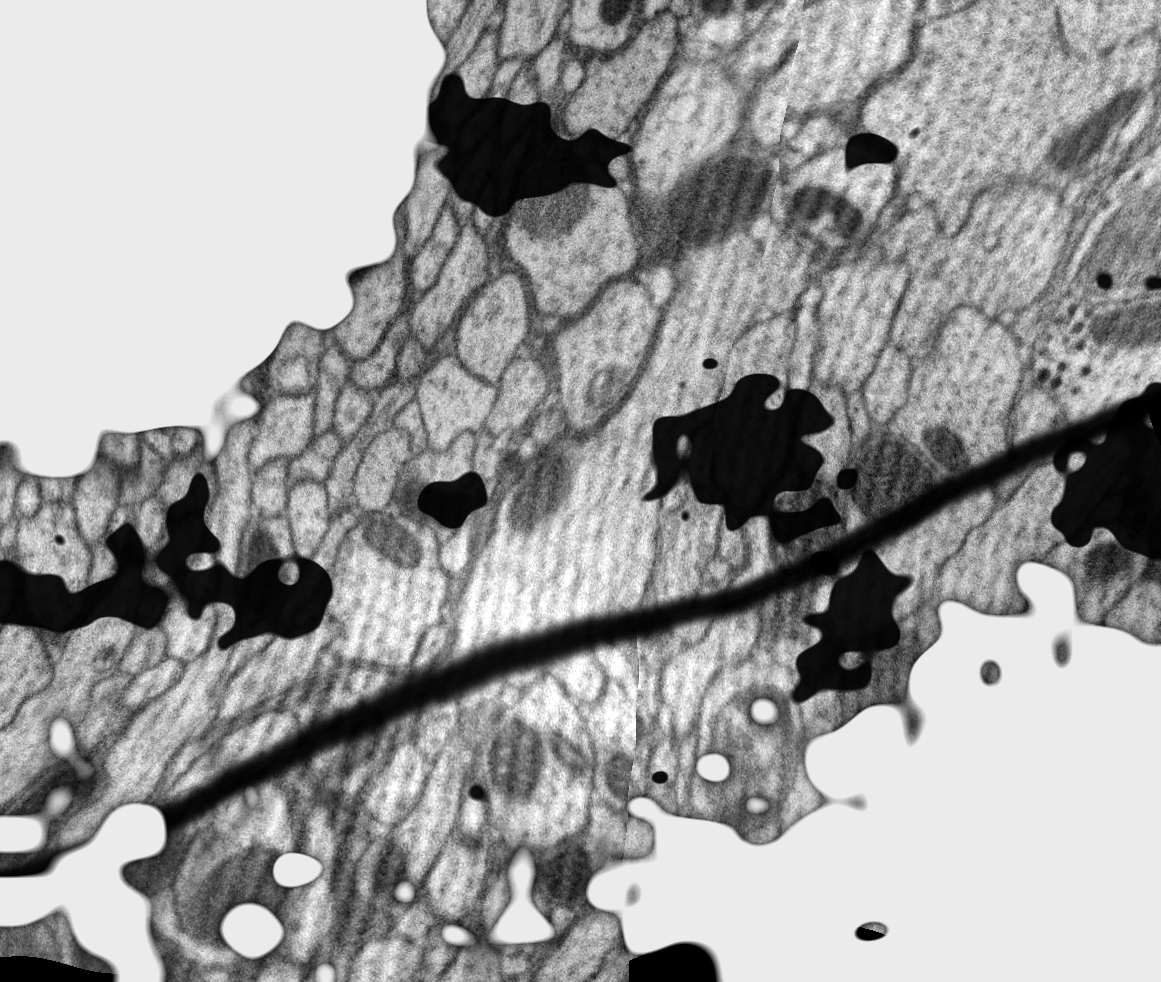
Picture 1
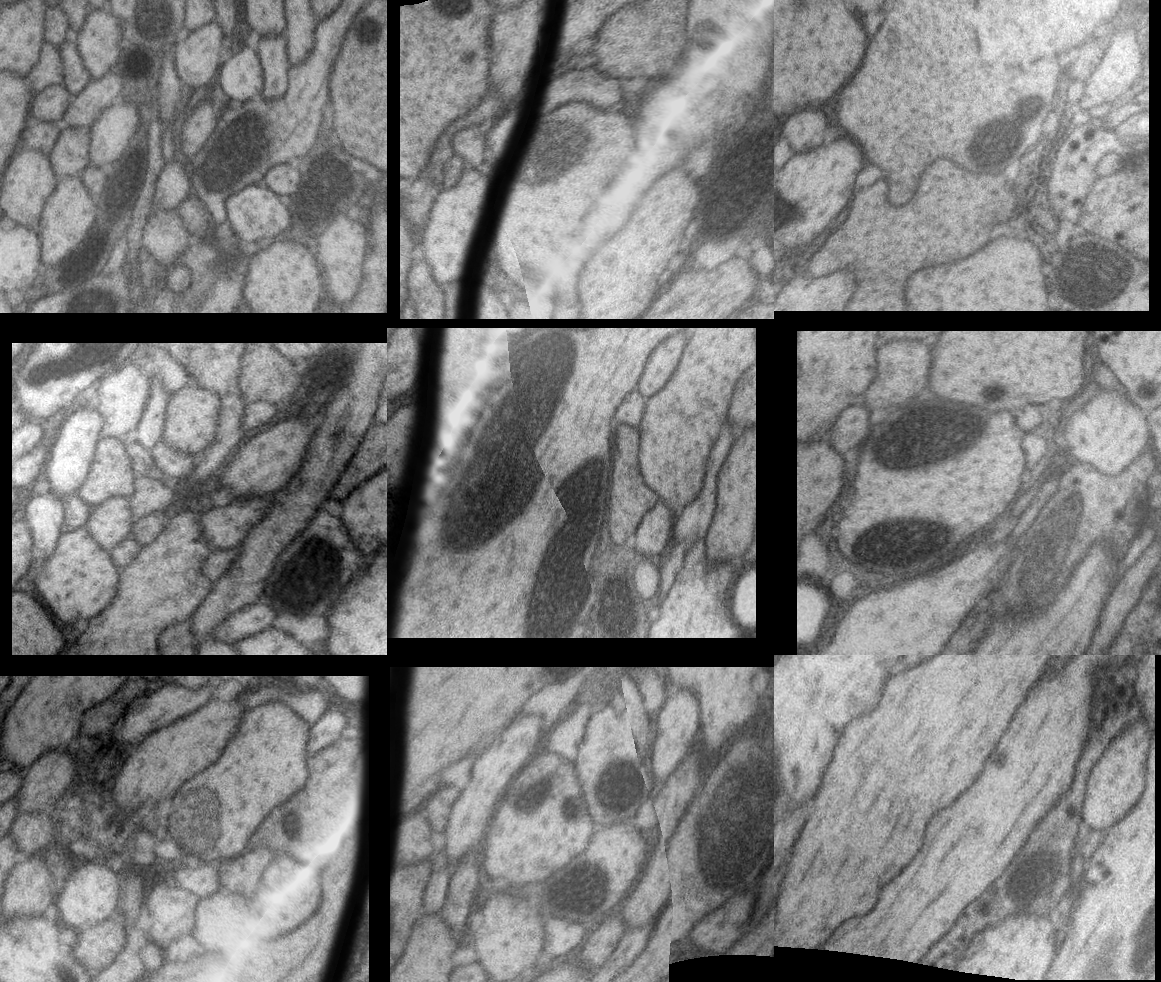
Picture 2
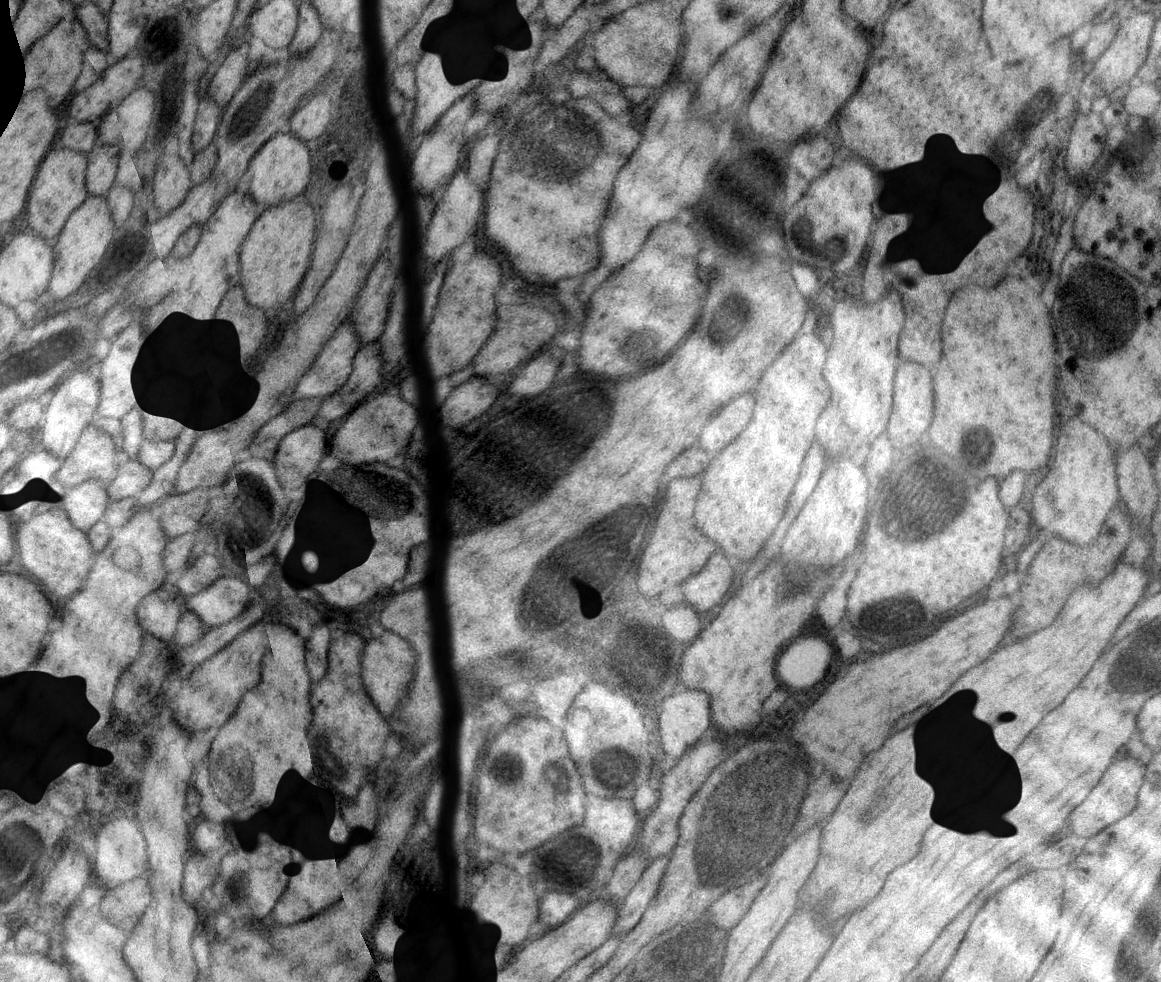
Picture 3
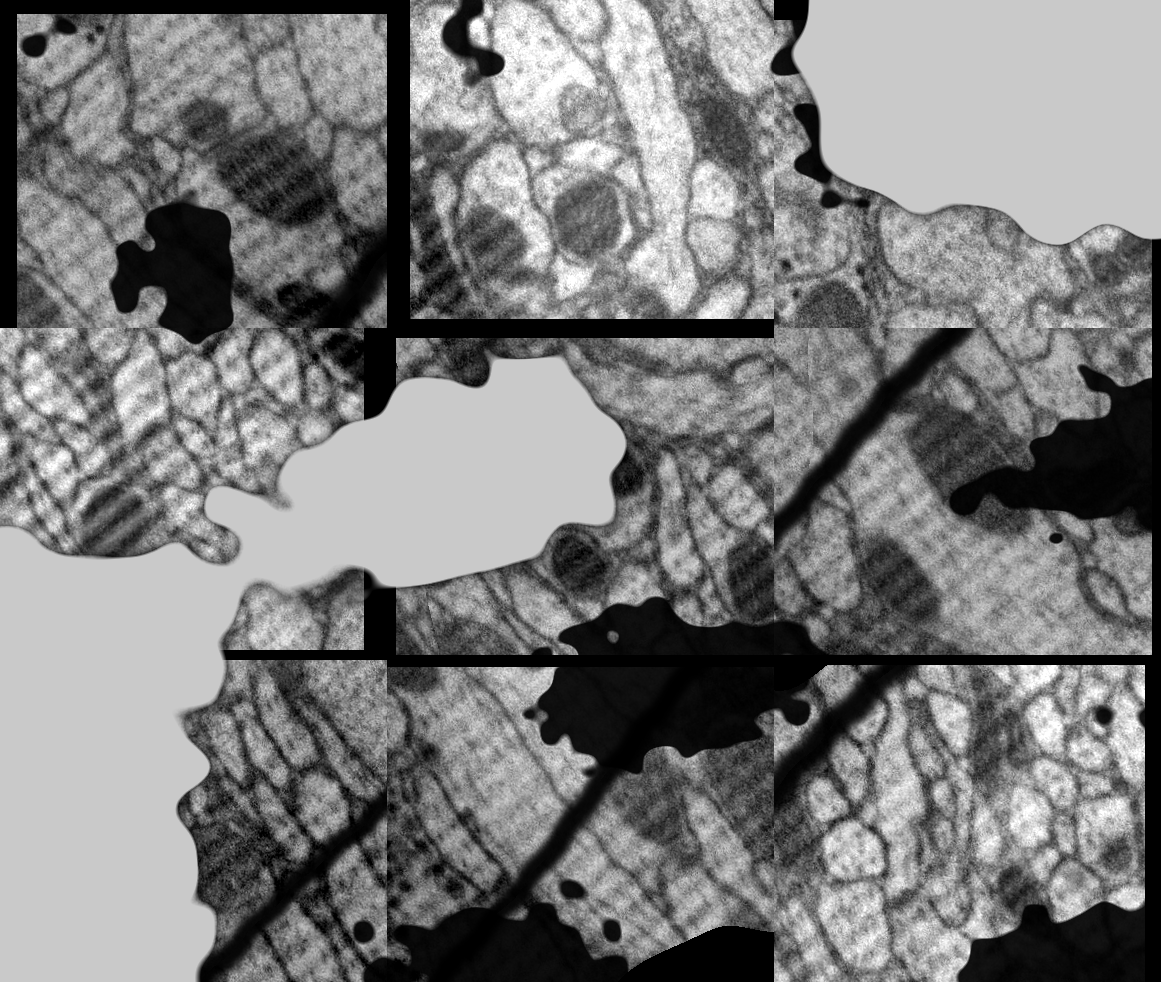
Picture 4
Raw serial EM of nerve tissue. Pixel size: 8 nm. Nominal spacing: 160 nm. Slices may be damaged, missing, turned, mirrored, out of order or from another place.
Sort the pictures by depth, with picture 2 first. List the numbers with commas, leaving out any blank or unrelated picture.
2, 3, 4, 1

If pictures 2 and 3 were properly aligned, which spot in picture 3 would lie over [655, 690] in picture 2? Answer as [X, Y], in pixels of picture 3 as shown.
[654, 705]

